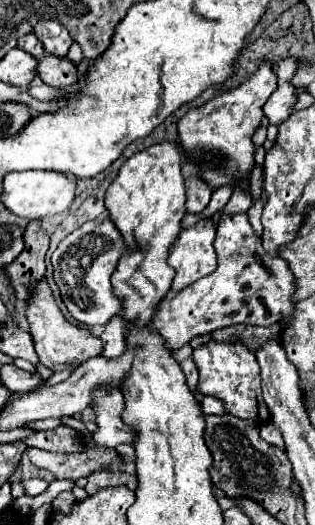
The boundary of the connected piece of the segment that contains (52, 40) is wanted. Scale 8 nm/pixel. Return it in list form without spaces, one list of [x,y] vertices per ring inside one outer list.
[[[55,19],[39,21],[39,25],[35,25],[35,35],[43,43],[47,55],[55,55],[61,59],[67,57],[67,51],[73,41],[71,41],[67,29],[63,29],[63,25],[59,25],[59,21],[55,21]]]

